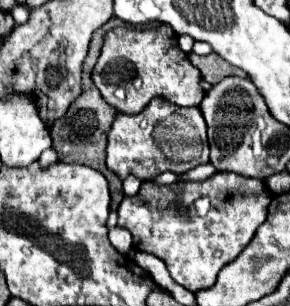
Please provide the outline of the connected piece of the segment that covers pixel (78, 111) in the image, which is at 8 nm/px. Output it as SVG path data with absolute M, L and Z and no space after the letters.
M112 16L104 28L96 30L94 32L94 38L90 42L90 52L84 60L84 66L82 66L82 96L76 98L76 102L72 102L72 106L68 108L68 112L56 120L56 124L52 124L52 130L50 130L50 136L54 140L54 148L60 156L62 162L76 162L76 164L84 164L84 166L90 166L90 168L96 168L98 172L102 172L108 182L110 182L110 194L112 194L112 210L118 208L120 200L124 198L122 194L122 180L116 178L114 172L110 172L106 168L106 134L110 132L110 126L112 126L112 114L116 116L116 110L106 104L106 100L100 96L100 92L96 92L94 84L92 84L92 68L100 56L100 48L102 48L102 40L106 36L106 32L110 32L112 28L116 26L126 26L122 20L118 20L116 16Z

